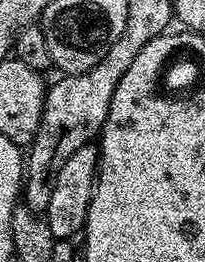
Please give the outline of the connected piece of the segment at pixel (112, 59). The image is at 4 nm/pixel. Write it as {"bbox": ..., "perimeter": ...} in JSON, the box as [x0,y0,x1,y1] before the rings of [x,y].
{"bbox":[23,21,165,212],"perimeter":[[[127,21],[127,25],[123,25],[123,33],[119,33],[119,41],[107,49],[99,65],[82,75],[62,74],[58,83],[48,84],[41,124],[25,159],[23,203],[29,210],[45,212],[47,201],[51,201],[51,189],[55,189],[55,177],[59,177],[59,169],[63,169],[67,157],[100,136],[115,85],[119,85],[123,73],[127,73],[127,65],[145,51],[147,41],[160,40],[165,34],[165,30],[159,29],[159,21]]]}

